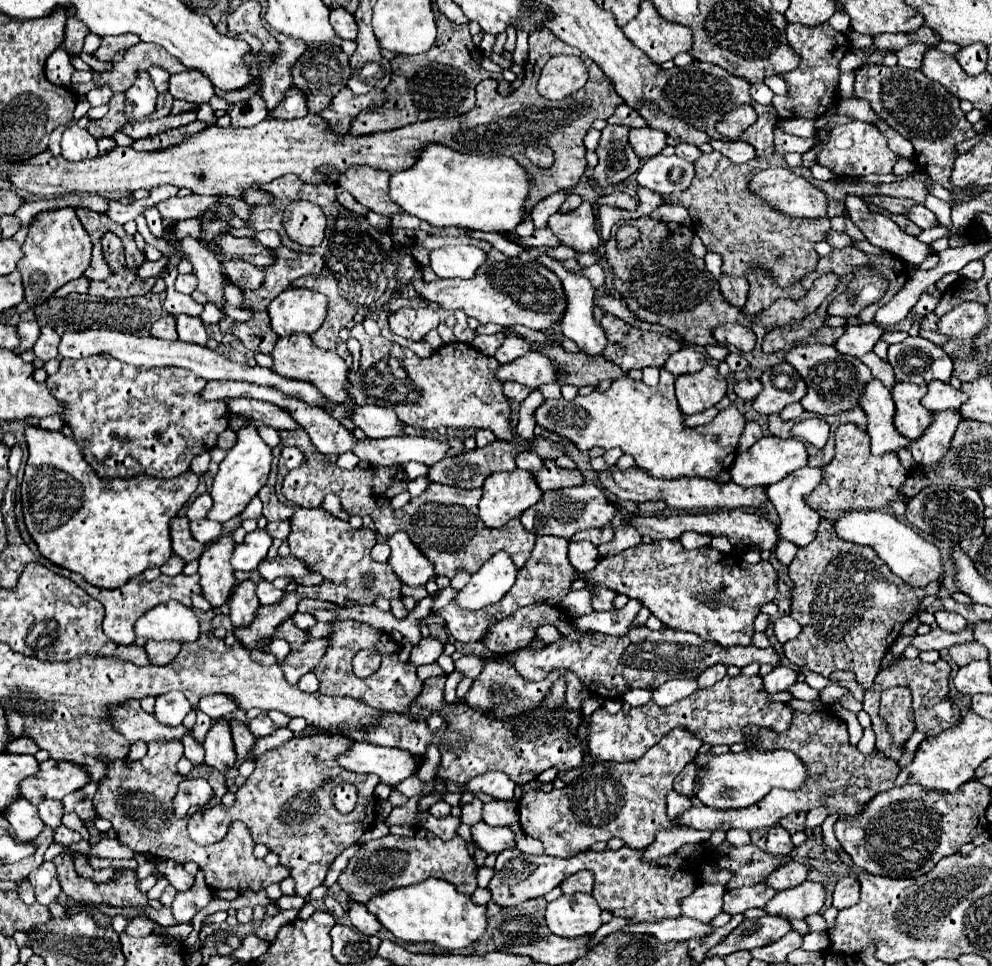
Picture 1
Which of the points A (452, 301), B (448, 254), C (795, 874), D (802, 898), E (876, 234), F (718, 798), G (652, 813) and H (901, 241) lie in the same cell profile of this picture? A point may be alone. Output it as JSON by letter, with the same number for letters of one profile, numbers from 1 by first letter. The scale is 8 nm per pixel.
{"A":1,"B":2,"C":3,"D":4,"E":5,"F":6,"G":7,"H":5}

